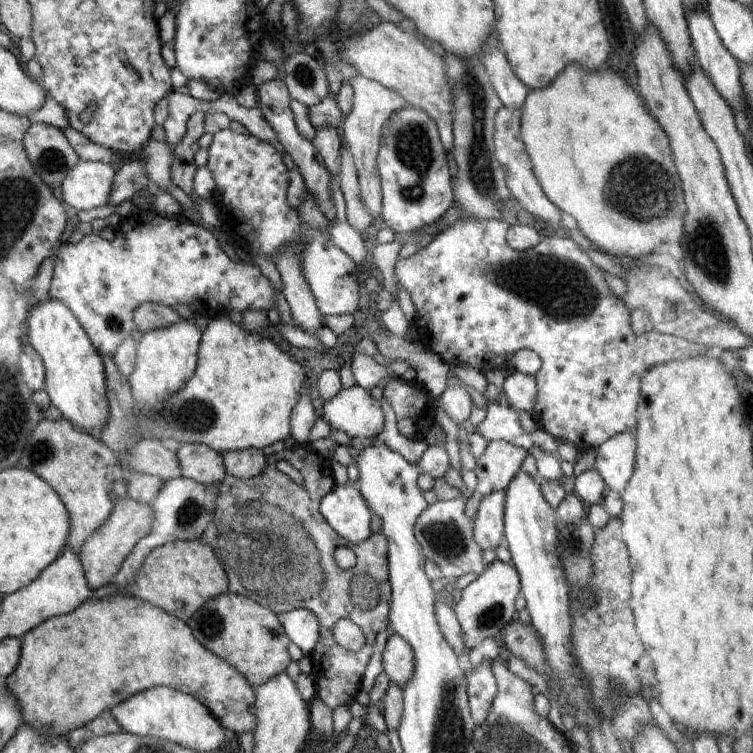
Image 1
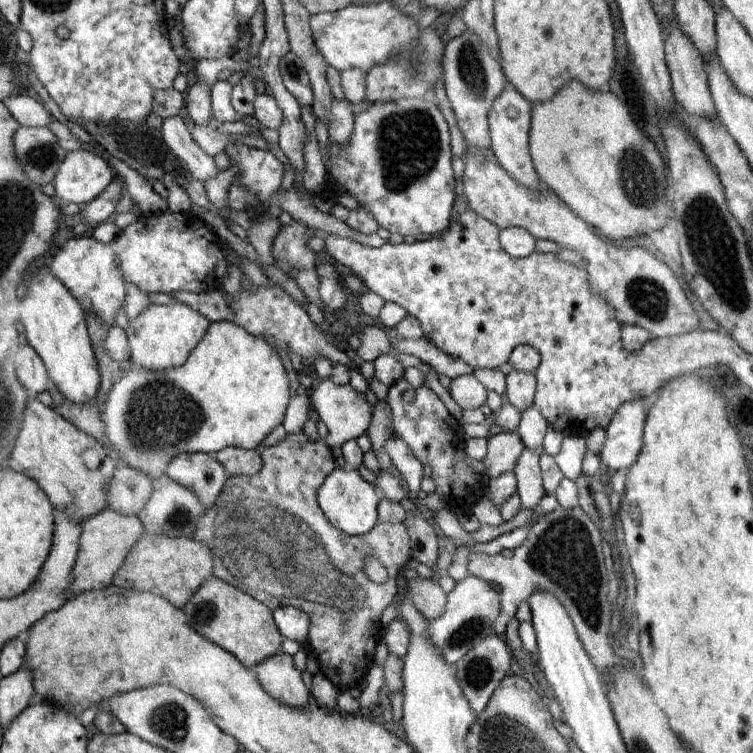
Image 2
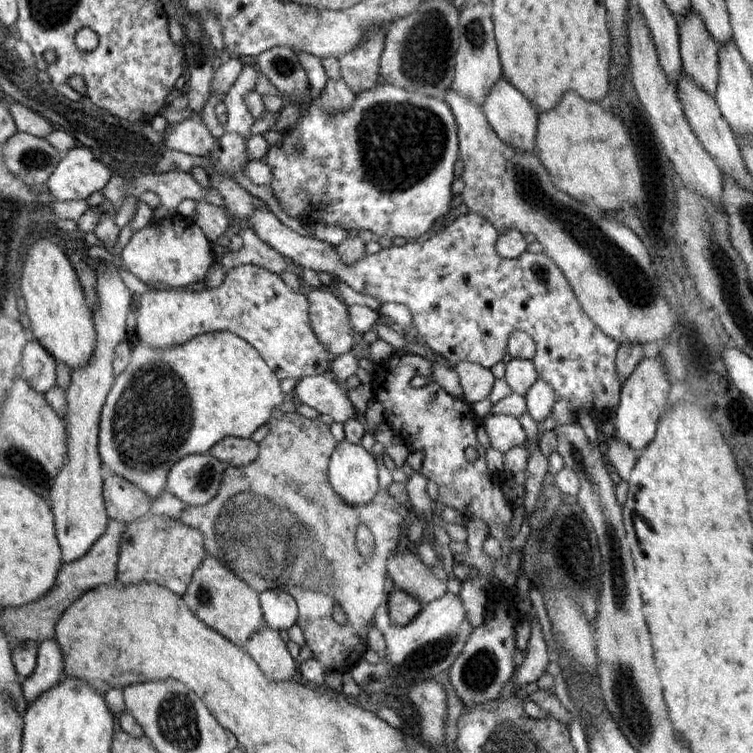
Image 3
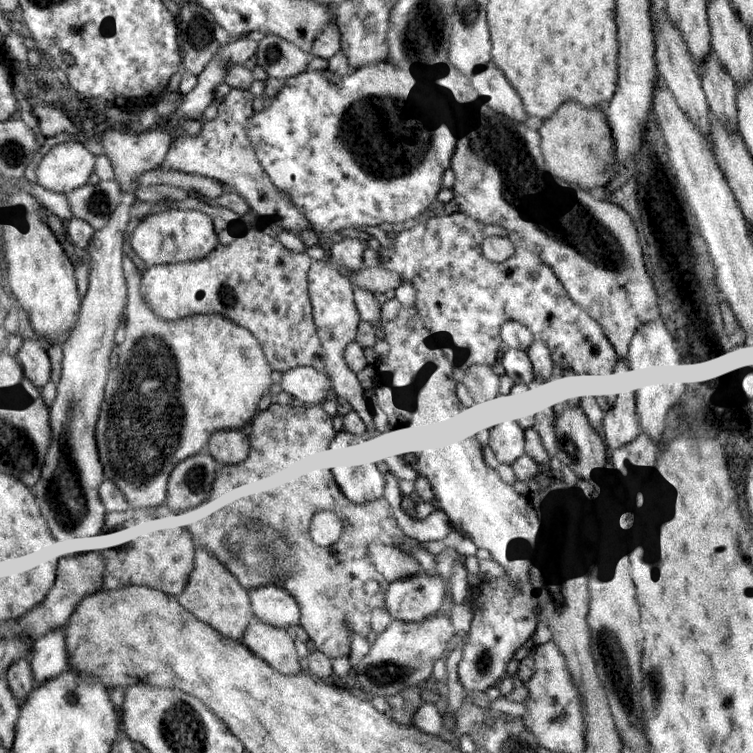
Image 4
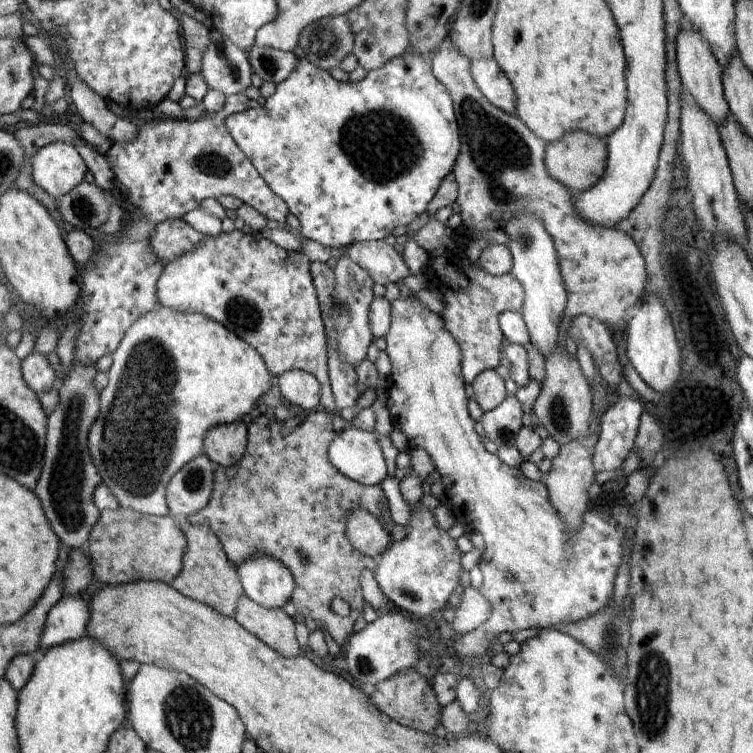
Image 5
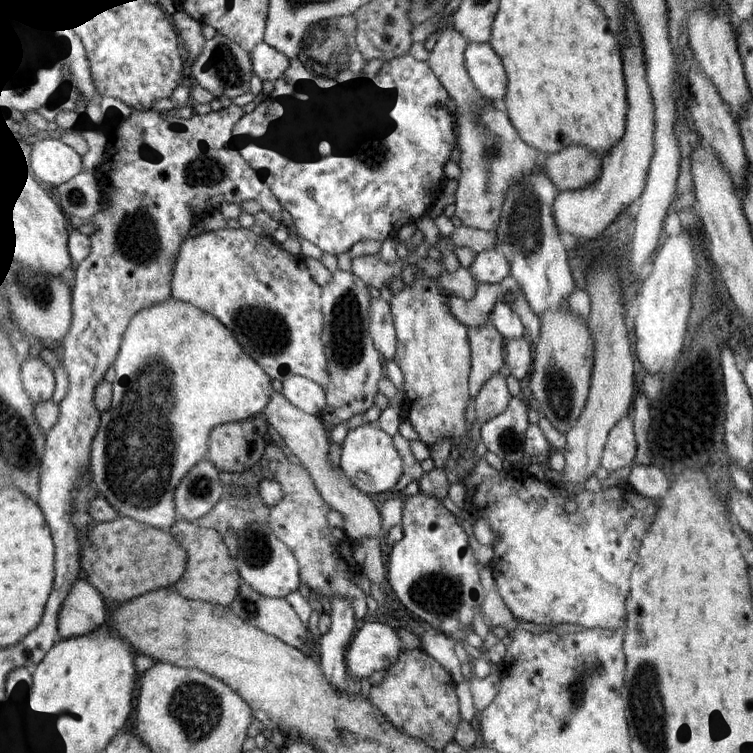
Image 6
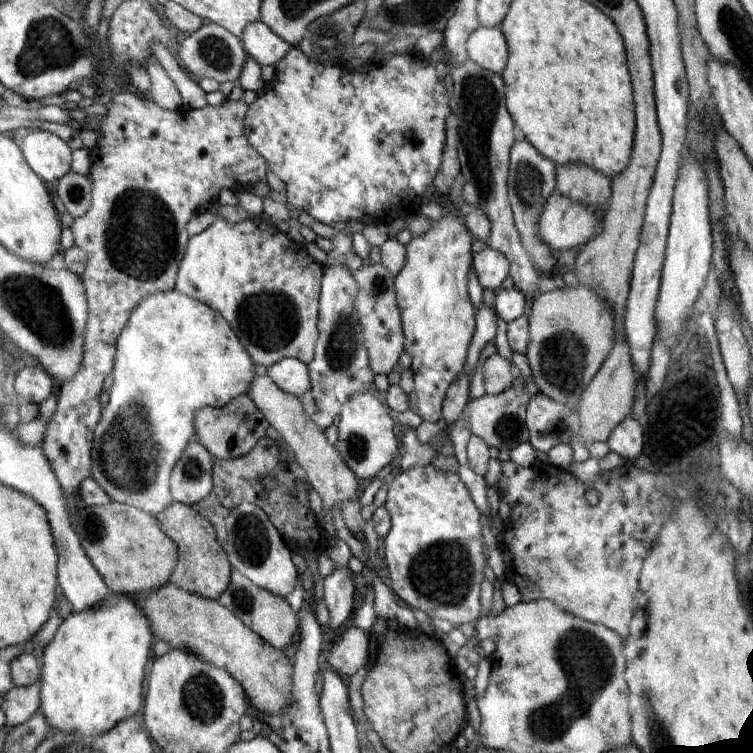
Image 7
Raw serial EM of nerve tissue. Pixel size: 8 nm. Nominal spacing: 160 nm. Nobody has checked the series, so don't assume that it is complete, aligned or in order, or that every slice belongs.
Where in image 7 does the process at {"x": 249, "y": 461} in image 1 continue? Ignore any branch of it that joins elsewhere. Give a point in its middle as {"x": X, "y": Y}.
{"x": 231, "y": 432}

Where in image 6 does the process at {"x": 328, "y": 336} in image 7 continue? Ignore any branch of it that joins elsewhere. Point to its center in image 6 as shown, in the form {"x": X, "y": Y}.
{"x": 354, "y": 366}

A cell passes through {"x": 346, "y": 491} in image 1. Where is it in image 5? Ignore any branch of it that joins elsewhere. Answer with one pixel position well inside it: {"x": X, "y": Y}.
{"x": 355, "y": 452}

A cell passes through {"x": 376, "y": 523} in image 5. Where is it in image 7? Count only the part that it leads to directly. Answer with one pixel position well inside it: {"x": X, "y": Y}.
{"x": 326, "y": 472}

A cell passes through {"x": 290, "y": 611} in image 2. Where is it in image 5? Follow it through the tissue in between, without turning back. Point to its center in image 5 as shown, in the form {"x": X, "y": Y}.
{"x": 266, "y": 581}

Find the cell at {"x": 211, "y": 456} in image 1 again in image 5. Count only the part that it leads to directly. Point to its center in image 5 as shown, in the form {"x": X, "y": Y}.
{"x": 192, "y": 489}

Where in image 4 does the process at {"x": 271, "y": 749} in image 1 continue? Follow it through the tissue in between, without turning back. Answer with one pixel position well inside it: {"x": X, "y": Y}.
{"x": 274, "y": 646}

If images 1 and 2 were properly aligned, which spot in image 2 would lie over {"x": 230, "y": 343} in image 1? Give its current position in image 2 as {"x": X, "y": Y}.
{"x": 230, "y": 343}

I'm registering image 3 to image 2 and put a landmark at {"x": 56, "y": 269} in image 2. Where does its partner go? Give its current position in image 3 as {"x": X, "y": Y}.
{"x": 63, "y": 266}

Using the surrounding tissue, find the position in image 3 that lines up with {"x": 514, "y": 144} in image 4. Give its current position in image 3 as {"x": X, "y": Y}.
{"x": 518, "y": 147}

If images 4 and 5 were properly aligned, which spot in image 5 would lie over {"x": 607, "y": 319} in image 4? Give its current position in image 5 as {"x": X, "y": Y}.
{"x": 609, "y": 326}

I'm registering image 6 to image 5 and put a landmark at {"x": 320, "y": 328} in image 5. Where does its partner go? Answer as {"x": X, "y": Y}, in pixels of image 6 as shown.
{"x": 324, "y": 341}

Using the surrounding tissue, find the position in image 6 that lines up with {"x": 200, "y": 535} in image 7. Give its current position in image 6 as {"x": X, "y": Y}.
{"x": 206, "y": 541}

